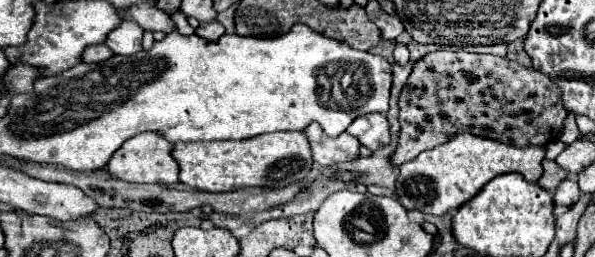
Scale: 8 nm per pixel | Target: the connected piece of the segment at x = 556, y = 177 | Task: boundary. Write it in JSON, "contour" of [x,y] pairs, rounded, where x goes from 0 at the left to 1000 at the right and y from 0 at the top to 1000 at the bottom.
{"contour":[[[914,619],[911,642],[914,642],[914,681],[911,681],[911,696],[904,704],[904,720],[914,728],[918,743],[931,751],[934,728],[955,689],[955,665],[948,665],[934,626],[921,626],[921,619]]]}

